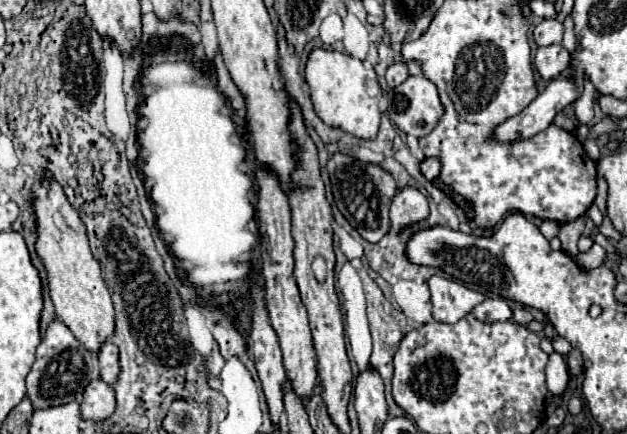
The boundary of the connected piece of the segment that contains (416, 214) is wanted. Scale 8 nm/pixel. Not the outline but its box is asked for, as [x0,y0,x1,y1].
[389,186,429,232]

